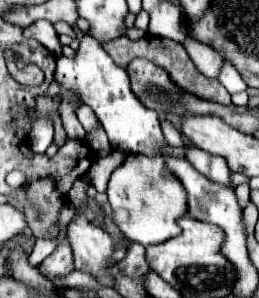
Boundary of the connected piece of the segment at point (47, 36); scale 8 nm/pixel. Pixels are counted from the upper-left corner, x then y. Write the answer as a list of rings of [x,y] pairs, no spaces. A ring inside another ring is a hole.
[[[44,19],[42,21],[34,21],[32,25],[28,25],[24,29],[24,35],[36,39],[38,43],[42,43],[54,55],[62,55],[62,45],[60,45],[58,35],[56,35],[56,31],[54,31],[50,21],[44,21]]]

